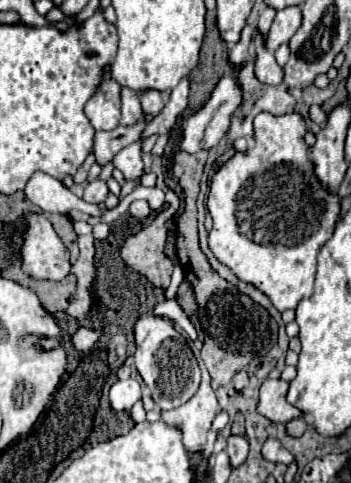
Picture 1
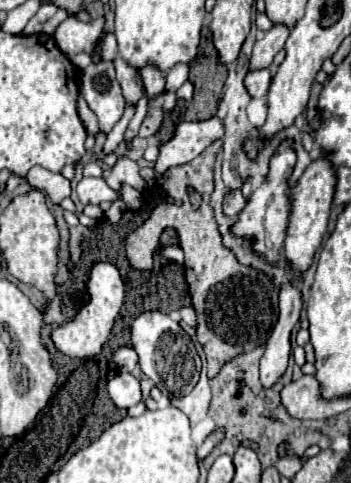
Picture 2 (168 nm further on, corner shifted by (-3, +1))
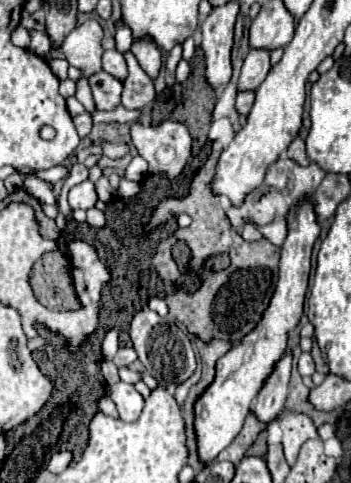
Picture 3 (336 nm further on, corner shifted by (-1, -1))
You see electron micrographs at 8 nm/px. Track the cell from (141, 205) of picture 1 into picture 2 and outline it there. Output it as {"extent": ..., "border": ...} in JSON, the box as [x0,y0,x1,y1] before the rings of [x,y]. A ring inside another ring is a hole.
{"extent":[122,184,142,210],"border":[[[128,184],[122,186],[122,200],[124,200],[128,210],[138,210],[142,206],[142,194]]]}

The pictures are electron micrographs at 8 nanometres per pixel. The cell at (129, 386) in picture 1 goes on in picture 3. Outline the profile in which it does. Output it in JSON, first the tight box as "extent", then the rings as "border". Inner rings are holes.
{"extent":[110,382,144,422],"border":[[[126,382],[112,384],[110,398],[114,400],[114,404],[118,408],[118,414],[124,422],[134,422],[142,414],[144,398],[142,398],[142,394],[136,392],[136,388],[132,384],[126,384]]]}

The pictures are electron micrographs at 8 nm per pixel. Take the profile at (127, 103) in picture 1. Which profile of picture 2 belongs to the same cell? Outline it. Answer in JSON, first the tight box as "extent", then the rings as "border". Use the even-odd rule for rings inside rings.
{"extent":[114,56,144,106],"border":[[[120,56],[114,58],[114,66],[116,66],[116,78],[122,86],[122,94],[124,94],[126,102],[136,106],[138,100],[144,96],[144,86],[142,86],[142,80],[140,80],[140,72],[132,70],[132,66],[128,66],[128,62],[124,62]]]}

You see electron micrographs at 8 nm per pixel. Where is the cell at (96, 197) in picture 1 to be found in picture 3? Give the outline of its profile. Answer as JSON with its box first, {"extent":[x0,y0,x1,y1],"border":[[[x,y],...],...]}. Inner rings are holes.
{"extent":[68,180,96,210],"border":[[[84,180],[80,184],[76,184],[70,192],[68,192],[68,204],[72,210],[76,208],[82,208],[82,210],[88,210],[96,204],[96,190],[94,190],[94,184],[90,180]]]}

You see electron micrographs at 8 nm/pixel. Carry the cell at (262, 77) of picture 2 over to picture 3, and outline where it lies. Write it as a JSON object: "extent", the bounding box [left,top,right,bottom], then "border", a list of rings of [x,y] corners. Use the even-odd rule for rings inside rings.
{"extent":[236,92,254,116],"border":[[[240,92],[238,98],[236,98],[236,110],[240,116],[246,116],[250,112],[254,104],[254,94],[252,92]]]}

